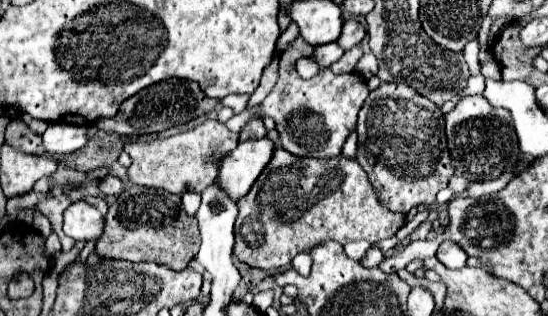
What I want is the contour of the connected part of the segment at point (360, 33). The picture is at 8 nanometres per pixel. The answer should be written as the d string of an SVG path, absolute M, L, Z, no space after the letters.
M347 19L343 23L343 33L341 37L337 39L337 43L343 47L343 49L351 49L353 45L361 43L361 39L365 37L365 27L357 21L357 19Z

